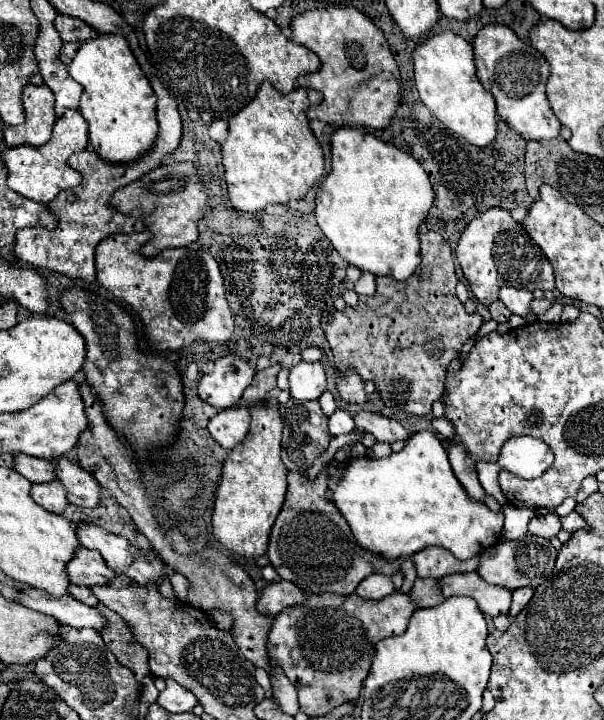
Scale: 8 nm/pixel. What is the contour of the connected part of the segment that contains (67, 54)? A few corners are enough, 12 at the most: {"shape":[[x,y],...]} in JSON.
{"shape":[[77,41],[65,43],[61,47],[59,59],[63,65],[71,63],[79,49]]}

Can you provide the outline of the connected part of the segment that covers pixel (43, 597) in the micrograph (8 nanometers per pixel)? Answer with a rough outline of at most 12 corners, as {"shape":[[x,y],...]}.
{"shape":[[21,591],[19,603],[55,617],[59,623],[99,633],[107,619],[75,597]]}

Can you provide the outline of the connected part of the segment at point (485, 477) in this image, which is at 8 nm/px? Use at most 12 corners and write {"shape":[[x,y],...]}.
{"shape":[[477,463],[479,481],[487,495],[505,505],[497,475],[501,467]]}

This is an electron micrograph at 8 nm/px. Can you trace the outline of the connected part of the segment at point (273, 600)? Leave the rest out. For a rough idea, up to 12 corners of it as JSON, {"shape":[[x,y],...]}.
{"shape":[[275,581],[263,589],[257,609],[275,617],[307,597],[291,581]]}

